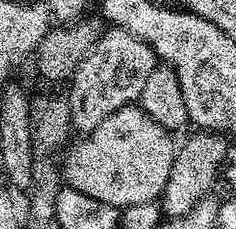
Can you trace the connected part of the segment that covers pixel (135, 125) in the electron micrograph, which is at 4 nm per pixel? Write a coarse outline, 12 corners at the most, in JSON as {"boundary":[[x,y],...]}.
{"boundary":[[140,106],[64,152],[64,182],[122,209],[167,185],[172,137]]}

